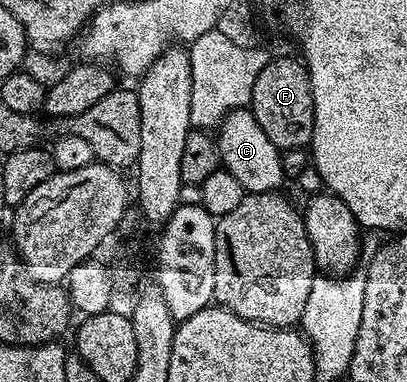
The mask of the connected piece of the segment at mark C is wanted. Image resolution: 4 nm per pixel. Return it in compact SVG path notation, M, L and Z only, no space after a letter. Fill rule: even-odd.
M248 107L227 113L216 129L215 139L217 141L217 153L221 155L220 167L225 168L231 174L235 174L235 178L239 178L239 186L243 186L246 193L276 192L282 187L281 183L286 183L287 177L281 161L282 149L277 148L275 142L271 142L271 138L267 138L267 134L263 134L263 126L259 126L259 122L255 122L253 113Z

